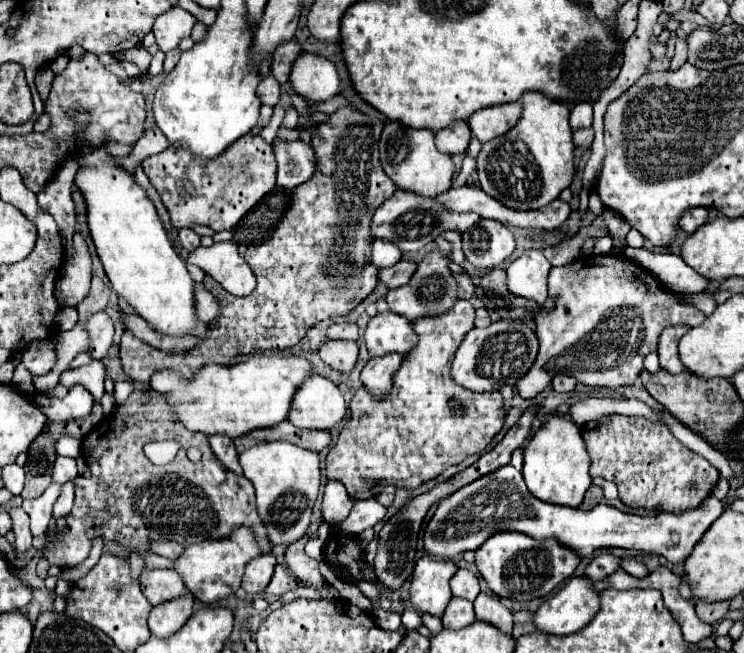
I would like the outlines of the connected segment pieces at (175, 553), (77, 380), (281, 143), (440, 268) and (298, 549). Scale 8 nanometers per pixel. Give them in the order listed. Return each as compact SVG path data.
M157 542L157 544L153 544L151 546L151 550L153 552L157 552L159 556L165 556L165 558L179 558L181 554L183 554L183 548L179 546L179 544L175 544L175 542Z
M93 360L87 366L79 366L75 370L65 370L61 374L59 384L71 386L71 380L73 380L73 384L85 386L93 394L95 400L101 400L101 396L103 396L103 380L105 380L105 364L103 364L103 360Z
M275 140L273 142L277 154L277 188L293 190L295 186L309 180L315 172L315 156L313 148L301 140Z
M439 250L429 252L419 262L419 268L413 274L413 280L409 280L409 284L389 290L389 294L385 296L389 310L399 316L405 316L407 320L415 320L415 318L423 318L423 316L439 316L445 310L449 310L453 306L453 302L457 300L457 282L449 270L449 264L451 264L451 260L443 258L439 254Z
M301 538L301 540L293 542L291 548L287 548L287 552L285 552L287 566L289 566L289 570L291 570L299 580L303 580L303 582L305 582L307 586L311 586L311 588L329 586L329 584L323 580L321 572L319 572L319 562L313 560L313 558L309 558L309 556L305 554L305 550L303 550L303 546L305 546L307 540L309 540L309 538Z

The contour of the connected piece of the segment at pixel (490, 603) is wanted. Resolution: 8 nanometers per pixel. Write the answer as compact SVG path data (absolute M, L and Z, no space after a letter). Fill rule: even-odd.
M481 592L481 594L475 598L473 604L475 604L475 616L477 616L479 620L491 622L491 624L495 624L499 630L511 634L511 630L513 630L511 610L505 608L497 596Z

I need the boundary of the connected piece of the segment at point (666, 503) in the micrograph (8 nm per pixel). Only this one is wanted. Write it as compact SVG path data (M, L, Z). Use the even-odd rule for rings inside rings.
M611 414L587 422L583 426L583 440L591 456L591 476L617 484L619 500L631 508L679 514L697 508L719 480L719 470L703 456L685 448L659 418Z

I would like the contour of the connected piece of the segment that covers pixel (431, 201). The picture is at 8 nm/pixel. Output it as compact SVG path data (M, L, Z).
M395 190L395 194L391 198L387 198L377 208L377 212L371 220L371 232L373 232L375 238L383 238L383 240L389 240L389 242L397 244L403 252L417 252L423 246L435 242L435 238L441 236L443 232L447 232L447 230L465 232L467 228L477 224L477 220L479 220L477 214L473 214L473 212L461 214L461 212L447 210L435 198L425 198L425 196L415 194L415 192Z

